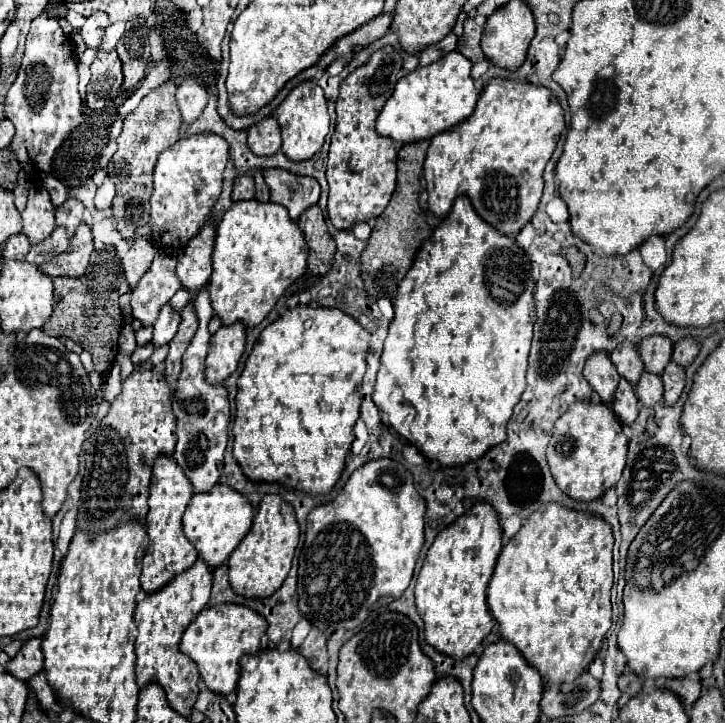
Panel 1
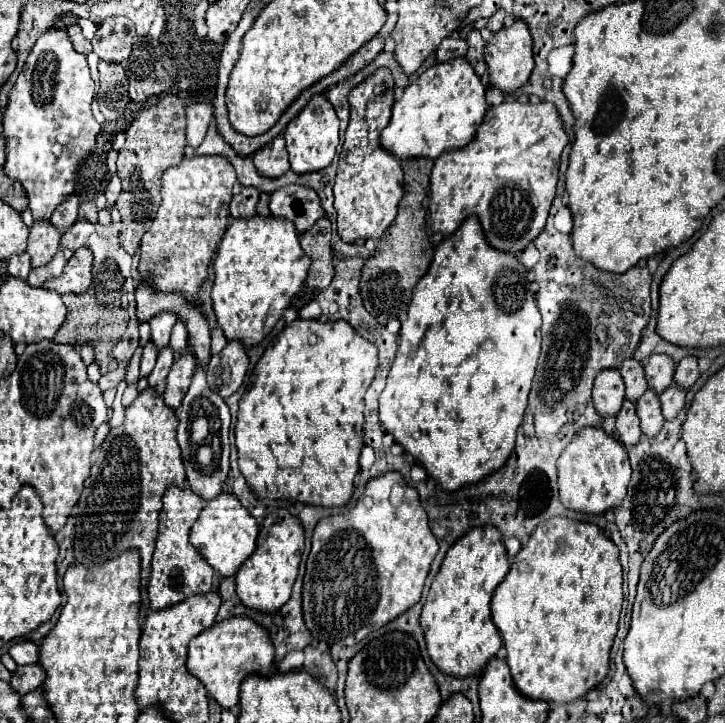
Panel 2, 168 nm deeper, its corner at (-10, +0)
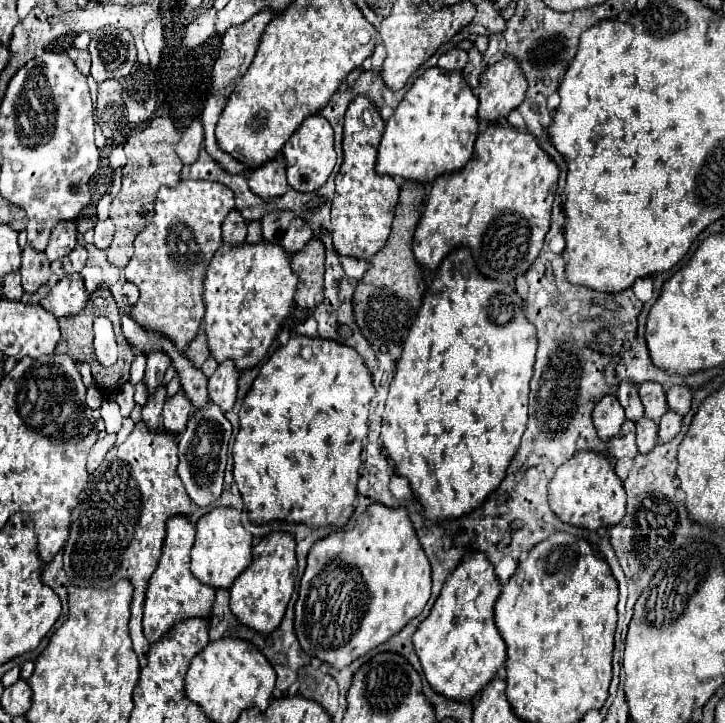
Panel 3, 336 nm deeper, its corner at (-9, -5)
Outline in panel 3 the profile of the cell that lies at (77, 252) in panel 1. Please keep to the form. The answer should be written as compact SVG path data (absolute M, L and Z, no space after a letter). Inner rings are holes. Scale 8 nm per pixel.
M66 276L40 300L40 306L60 316L78 314L88 300L88 292L82 276Z

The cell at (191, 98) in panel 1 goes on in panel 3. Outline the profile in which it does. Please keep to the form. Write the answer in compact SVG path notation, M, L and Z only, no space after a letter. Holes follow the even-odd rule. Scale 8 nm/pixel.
M194 120L182 134L182 140L176 146L176 154L184 164L192 164L194 160L198 160L200 148L202 148L202 122Z

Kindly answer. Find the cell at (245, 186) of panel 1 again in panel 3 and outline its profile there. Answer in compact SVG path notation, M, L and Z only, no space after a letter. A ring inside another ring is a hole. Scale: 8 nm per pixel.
M230 210L224 224L222 224L222 238L228 244L242 244L242 240L246 240L246 222L242 220L240 212Z

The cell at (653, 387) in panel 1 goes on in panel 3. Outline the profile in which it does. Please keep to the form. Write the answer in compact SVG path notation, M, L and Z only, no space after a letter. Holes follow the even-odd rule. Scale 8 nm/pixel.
M644 416L642 420L636 422L636 444L640 452L652 450L656 446L656 438L658 438L658 424L654 420Z

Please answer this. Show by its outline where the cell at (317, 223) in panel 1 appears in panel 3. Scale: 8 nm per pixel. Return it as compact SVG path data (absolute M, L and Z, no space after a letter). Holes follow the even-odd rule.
M312 238L300 252L292 256L292 270L298 274L296 304L316 308L324 300L324 244Z

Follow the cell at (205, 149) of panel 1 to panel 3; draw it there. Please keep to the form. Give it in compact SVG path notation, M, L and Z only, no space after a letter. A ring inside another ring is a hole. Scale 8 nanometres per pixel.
M180 180L176 188L162 186L156 196L156 214L152 222L136 236L134 246L136 252L128 266L124 268L124 278L134 282L140 290L140 298L134 304L130 316L138 320L148 330L158 330L174 340L180 350L188 348L188 342L196 336L202 316L202 280L206 276L206 268L214 256L214 252L222 246L222 222L226 214L234 208L234 192L224 184L212 180Z

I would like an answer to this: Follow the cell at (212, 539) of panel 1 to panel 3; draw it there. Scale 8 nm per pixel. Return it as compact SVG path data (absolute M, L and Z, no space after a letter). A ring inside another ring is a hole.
M212 508L196 524L196 542L192 546L190 568L192 574L212 586L212 588L230 588L236 576L250 566L252 562L252 534L240 524L240 514L234 508Z

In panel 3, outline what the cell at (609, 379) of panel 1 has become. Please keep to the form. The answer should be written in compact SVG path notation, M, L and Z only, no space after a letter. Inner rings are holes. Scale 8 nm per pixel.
M602 396L602 400L594 406L594 412L592 412L592 420L594 420L594 426L598 430L598 436L602 440L606 438L612 438L618 434L622 422L626 420L624 412L622 412L622 406L618 404L618 398L616 396Z

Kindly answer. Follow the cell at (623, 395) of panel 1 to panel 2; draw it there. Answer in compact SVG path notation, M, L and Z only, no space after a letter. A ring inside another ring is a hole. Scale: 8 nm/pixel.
M625 401L617 415L617 437L627 447L639 443L639 437L641 437L639 417L637 417L635 403L631 403L631 401Z

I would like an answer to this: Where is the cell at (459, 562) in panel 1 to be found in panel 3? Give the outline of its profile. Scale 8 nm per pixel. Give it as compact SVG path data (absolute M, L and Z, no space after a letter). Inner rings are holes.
M470 552L470 556L466 556L466 560L462 560L462 564L458 564L458 568L446 578L430 616L414 632L414 650L420 658L424 676L438 694L452 700L470 700L496 676L498 668L506 662L506 644L494 626L494 602L500 596L500 588L500 580L490 560L482 556L482 552Z

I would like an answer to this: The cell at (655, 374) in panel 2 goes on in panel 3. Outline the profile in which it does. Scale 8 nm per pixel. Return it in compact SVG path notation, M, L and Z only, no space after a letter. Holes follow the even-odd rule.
M642 382L640 384L640 400L644 404L646 416L654 422L660 422L662 414L668 410L664 388L658 382Z

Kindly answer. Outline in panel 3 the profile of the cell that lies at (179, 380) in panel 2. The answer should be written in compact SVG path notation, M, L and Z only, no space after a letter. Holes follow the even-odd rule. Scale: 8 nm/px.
M180 388L178 394L170 396L164 404L164 410L162 410L162 426L164 430L172 432L172 434L178 434L186 428L186 422L192 414L194 406L190 402L190 398L184 394L184 390Z

